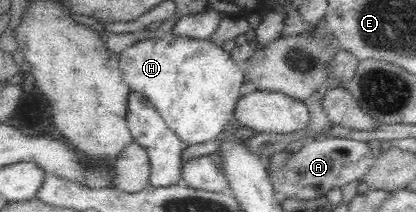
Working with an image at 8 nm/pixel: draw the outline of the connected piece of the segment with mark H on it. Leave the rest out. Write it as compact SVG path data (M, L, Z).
M169 31L169 36L161 36L161 39L141 39L139 42L134 42L128 48L125 48L118 54L118 66L122 72L122 77L125 83L130 86L130 89L135 92L140 92L153 105L153 108L159 113L159 116L166 122L166 125L181 139L184 147L207 142L217 138L217 136L231 124L237 100L242 97L239 90L243 88L244 69L233 60L231 53L227 52L223 45L219 42L211 42L210 39L194 39L193 37L183 36L177 31Z

